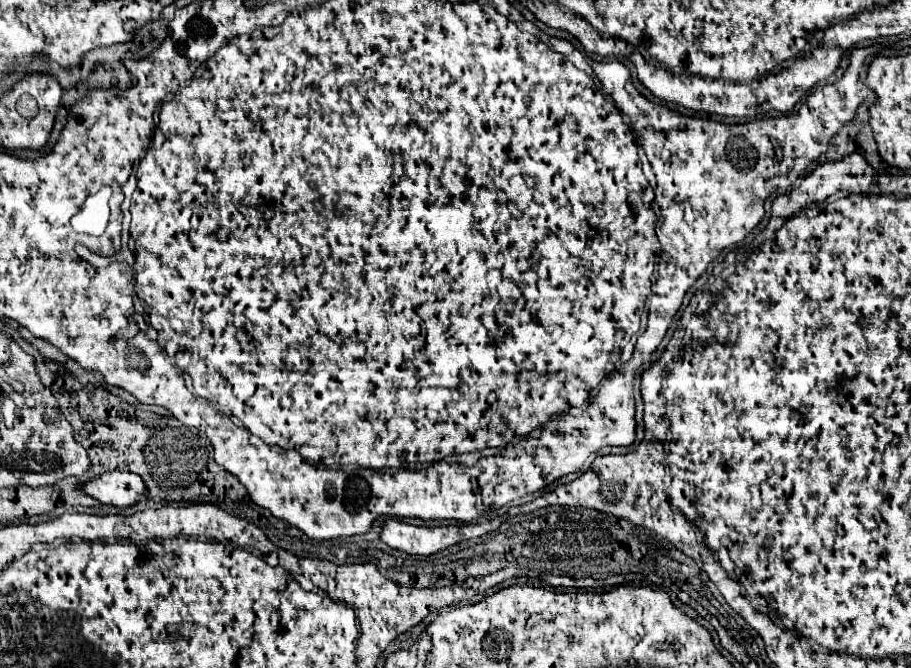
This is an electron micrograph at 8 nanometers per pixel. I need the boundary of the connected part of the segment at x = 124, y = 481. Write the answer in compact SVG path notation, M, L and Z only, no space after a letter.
M112 471L86 483L84 491L104 505L128 509L138 501L138 497L146 493L146 487L144 487L142 477L136 473Z

